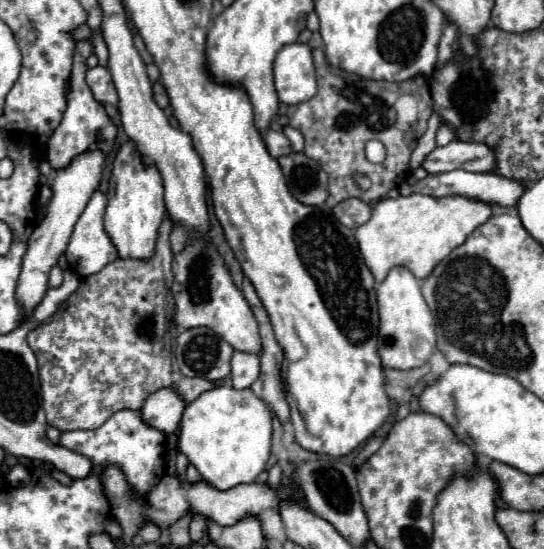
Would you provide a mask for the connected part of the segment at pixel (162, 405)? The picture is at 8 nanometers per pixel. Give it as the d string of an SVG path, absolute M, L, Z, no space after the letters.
M162 388L146 398L140 412L144 424L170 436L176 432L184 408L184 400L172 388Z

